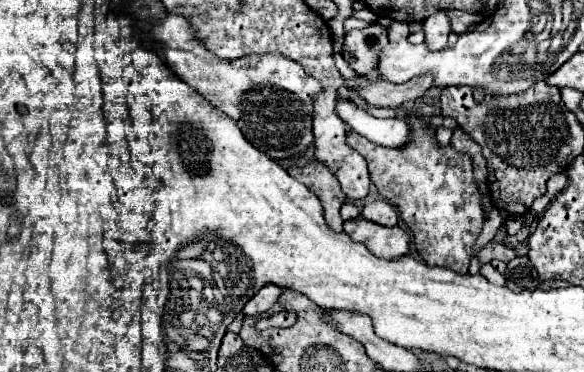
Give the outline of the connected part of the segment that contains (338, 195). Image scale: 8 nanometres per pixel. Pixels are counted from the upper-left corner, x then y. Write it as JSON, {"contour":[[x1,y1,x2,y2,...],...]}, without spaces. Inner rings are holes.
{"contour":[[309,160,305,166,287,168,291,176,295,176,301,184,305,184,323,204,325,222,333,232,343,232,343,220,339,216,339,208,345,202,345,194,341,192,339,180,327,166,319,160]]}

